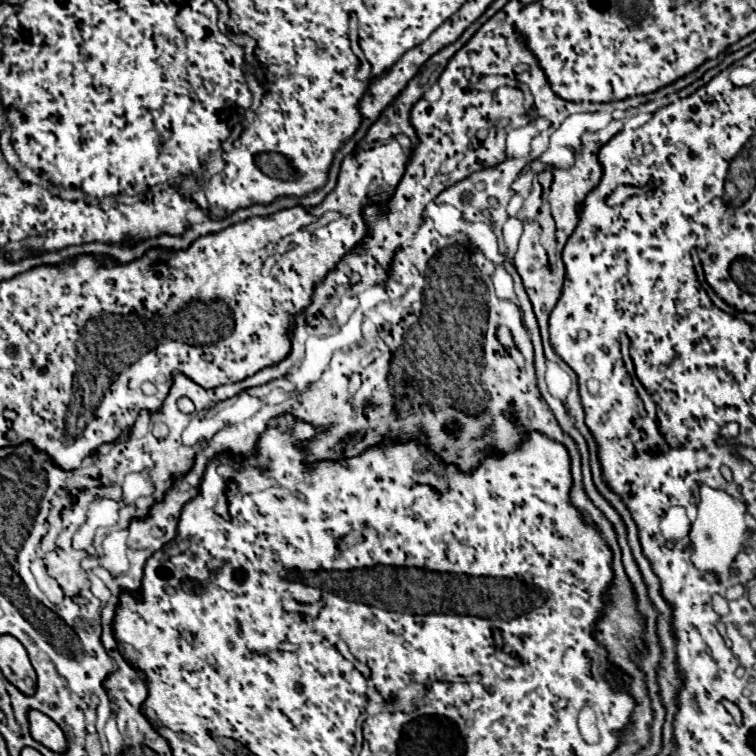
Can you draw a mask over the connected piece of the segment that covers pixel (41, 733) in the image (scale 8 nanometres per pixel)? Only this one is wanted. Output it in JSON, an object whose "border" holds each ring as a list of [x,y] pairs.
{"border":[[[30,710],[28,712],[28,722],[30,722],[30,734],[34,740],[44,744],[46,748],[54,752],[66,752],[66,738],[60,726],[46,716],[40,710]]]}

